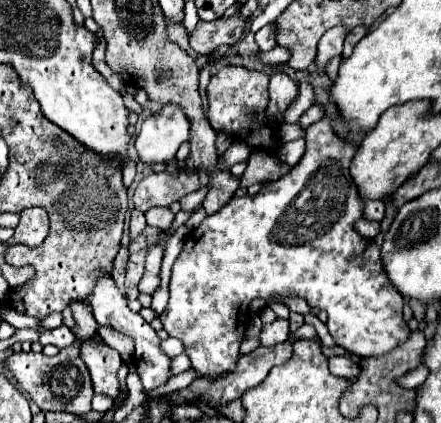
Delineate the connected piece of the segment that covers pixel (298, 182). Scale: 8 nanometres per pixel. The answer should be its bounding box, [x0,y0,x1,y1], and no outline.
[160,118,410,380]

